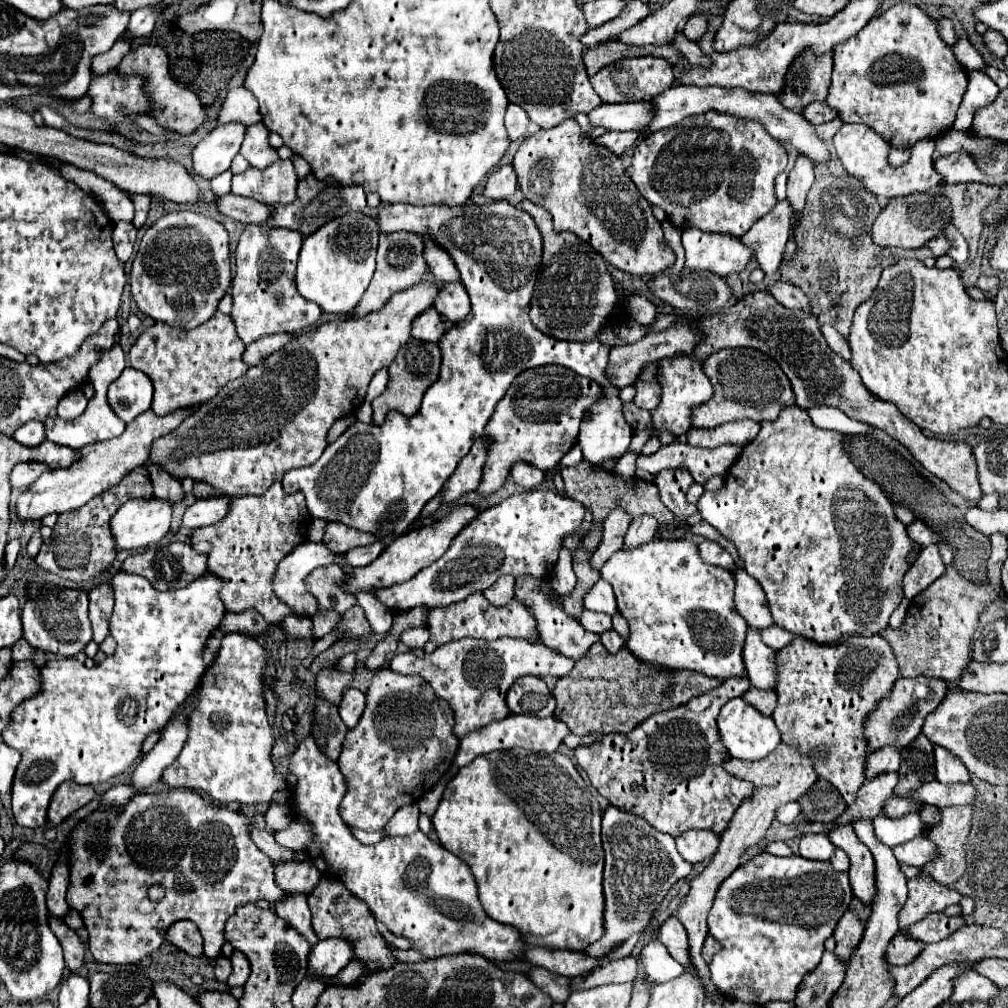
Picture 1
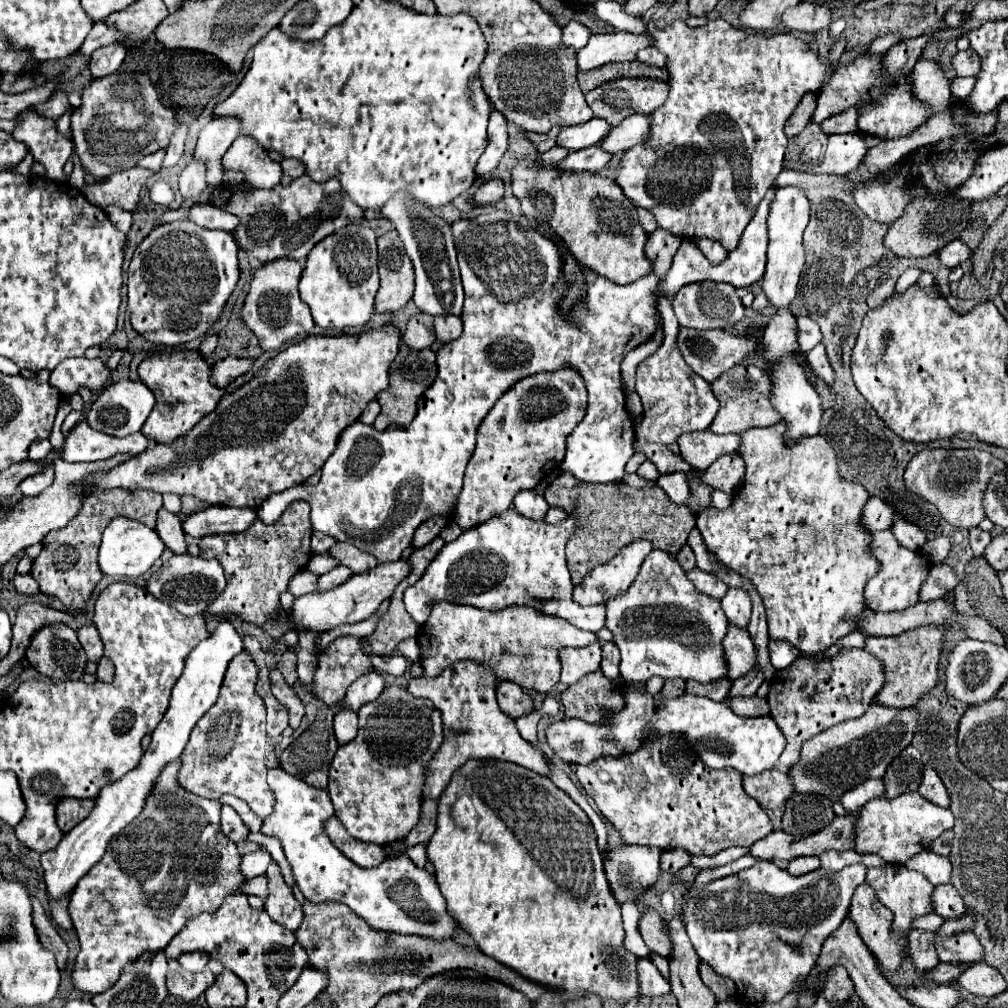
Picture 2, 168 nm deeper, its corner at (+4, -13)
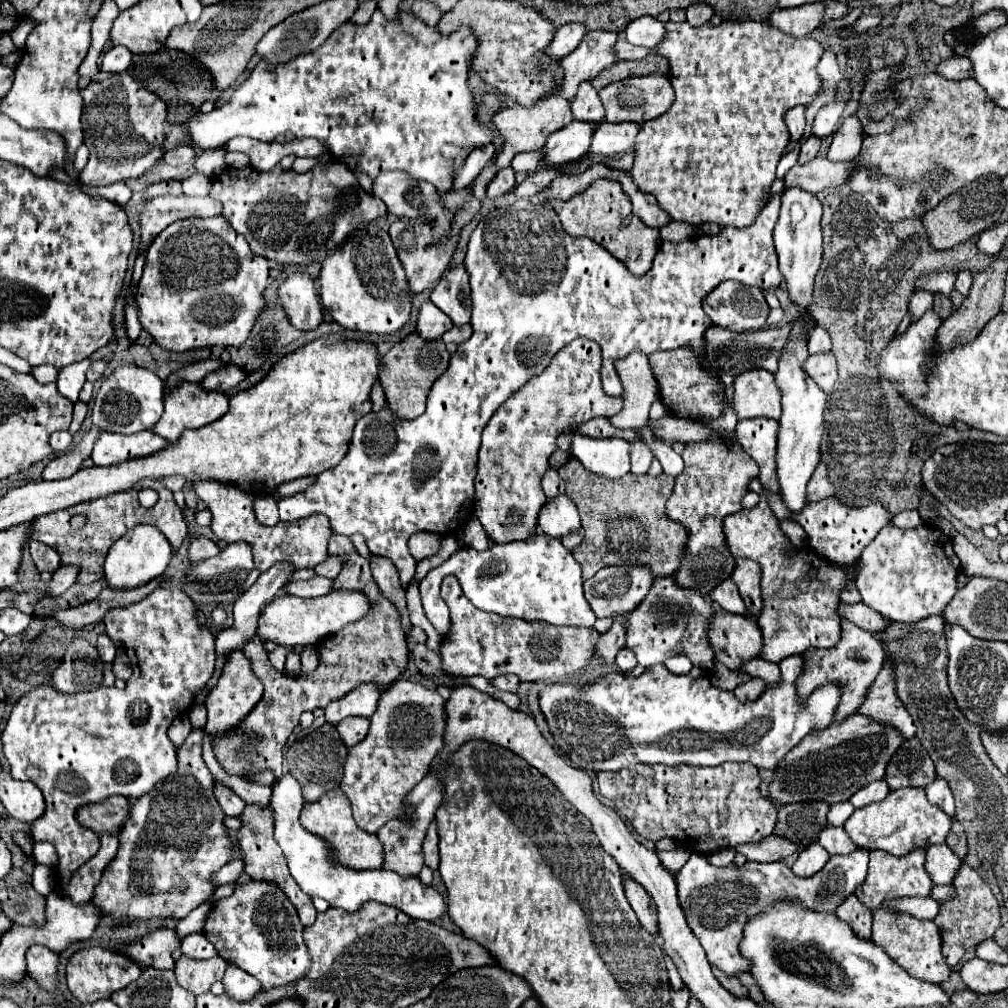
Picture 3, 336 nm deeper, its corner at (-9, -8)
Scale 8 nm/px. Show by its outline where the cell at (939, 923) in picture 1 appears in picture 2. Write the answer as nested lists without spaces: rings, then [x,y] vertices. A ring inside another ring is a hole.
[[[970,930],[952,936],[934,936],[934,946],[940,962],[980,962],[984,954],[980,942]]]

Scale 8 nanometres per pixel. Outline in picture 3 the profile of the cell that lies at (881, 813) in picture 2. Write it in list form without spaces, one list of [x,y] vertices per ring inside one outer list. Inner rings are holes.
[[[895,789],[879,801],[863,809],[855,809],[853,815],[845,821],[843,829],[849,833],[853,843],[865,849],[883,849],[891,855],[905,855],[913,847],[929,847],[929,843],[945,843],[945,837],[951,827],[951,817],[947,817],[939,807],[931,805],[925,797],[925,789]]]

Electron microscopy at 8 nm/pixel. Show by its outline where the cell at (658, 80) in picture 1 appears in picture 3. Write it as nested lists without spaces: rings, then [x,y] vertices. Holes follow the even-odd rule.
[[[651,73],[645,77],[629,77],[617,83],[611,83],[599,91],[599,97],[605,107],[605,121],[609,123],[645,123],[649,119],[655,119],[657,115],[663,115],[671,103],[673,103],[673,87],[669,87],[669,79],[661,73]]]

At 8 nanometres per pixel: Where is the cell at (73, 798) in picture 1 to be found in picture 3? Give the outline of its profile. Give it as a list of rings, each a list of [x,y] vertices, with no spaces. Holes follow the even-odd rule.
[[[113,795],[101,803],[91,803],[91,805],[79,807],[77,821],[83,827],[93,829],[97,835],[105,835],[105,833],[117,835],[121,831],[123,823],[129,819],[129,813],[131,813],[129,797]]]

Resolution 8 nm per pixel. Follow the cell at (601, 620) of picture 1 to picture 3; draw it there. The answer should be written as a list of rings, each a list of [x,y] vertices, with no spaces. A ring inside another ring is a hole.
[[[449,575],[443,579],[441,597],[451,611],[451,631],[441,643],[443,667],[451,675],[483,675],[493,679],[501,673],[513,673],[519,681],[557,683],[565,681],[575,671],[583,669],[595,651],[599,633],[585,627],[557,627],[547,623],[527,623],[523,619],[509,619],[477,609],[461,591],[459,581]]]

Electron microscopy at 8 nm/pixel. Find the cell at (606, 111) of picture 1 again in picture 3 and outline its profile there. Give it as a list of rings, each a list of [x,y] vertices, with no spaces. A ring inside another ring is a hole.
[[[571,121],[563,129],[549,135],[549,139],[543,143],[543,163],[545,165],[567,165],[571,161],[577,161],[583,153],[589,149],[589,141],[593,137],[595,123],[583,123],[583,121]]]

